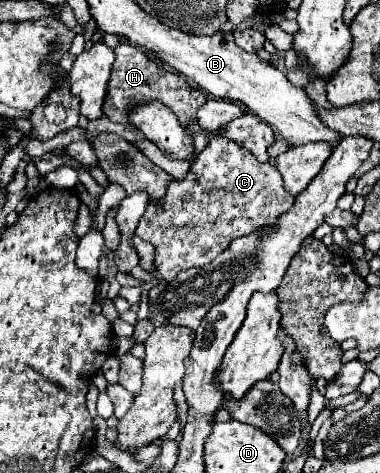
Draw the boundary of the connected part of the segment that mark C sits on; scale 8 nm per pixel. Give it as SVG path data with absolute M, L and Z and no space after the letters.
M214 136L192 164L186 180L170 182L164 198L150 202L136 234L156 248L156 266L170 284L178 272L212 262L226 244L250 234L256 226L272 224L294 198L282 190L282 178L270 162L258 162L252 152L224 136Z

